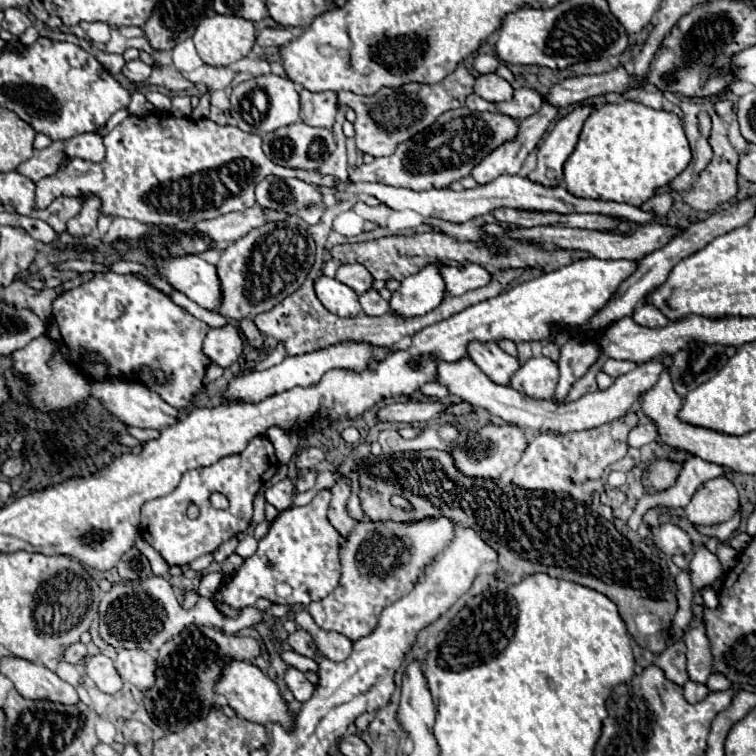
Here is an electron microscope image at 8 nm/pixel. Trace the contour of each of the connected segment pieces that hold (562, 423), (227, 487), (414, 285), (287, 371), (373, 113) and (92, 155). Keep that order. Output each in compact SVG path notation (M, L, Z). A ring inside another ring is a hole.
M462 357L454 363L446 363L440 361L436 367L436 383L444 385L448 389L450 395L456 395L476 407L484 407L486 411L490 411L492 415L508 421L508 423L516 423L516 425L524 425L526 429L534 429L534 431L554 431L554 433L568 433L568 431L586 431L586 429L594 429L600 427L608 421L614 421L616 417L622 417L624 413L628 413L628 409L632 407L632 403L648 389L652 389L658 381L658 375L664 371L664 363L662 361L648 361L648 363L640 363L634 371L618 377L608 389L604 391L592 391L582 395L578 401L572 403L564 403L564 405L552 405L552 401L544 401L544 399L534 399L528 397L526 393L516 391L510 385L500 385L494 383L480 367L476 367L468 357Z
M264 435L254 437L242 453L222 457L210 467L186 471L182 475L180 485L170 495L146 501L142 505L140 531L146 535L142 539L148 541L164 557L168 565L188 565L190 561L206 553L214 553L224 541L246 531L246 527L252 521L252 501L260 487L276 471L278 459L274 453L274 445ZM214 491L220 491L228 497L230 507L226 511L218 511L210 505L208 497ZM190 503L194 503L200 509L200 515L196 519L190 519L186 513Z
M428 265L428 269L406 277L390 299L394 315L408 319L436 309L444 299L444 281L438 271L440 265Z
M344 341L344 343L336 343L312 353L304 353L304 355L296 355L296 357L286 357L280 365L274 365L266 371L258 371L258 373L250 373L244 377L236 377L228 383L226 391L222 393L224 401L230 403L258 403L270 395L278 395L284 393L292 387L310 387L320 383L322 375L332 371L332 369L348 369L348 371L356 371L362 373L366 371L366 367L372 361L384 361L394 349L390 347L376 347L364 341Z
M458 65L450 75L442 81L432 85L422 83L408 83L398 89L382 87L374 95L356 95L356 93L338 93L338 103L346 103L356 111L356 147L372 157L388 157L396 151L400 143L410 139L412 135L428 129L444 111L464 107L464 99L472 93L474 75L464 67Z
M78 133L66 141L66 155L88 161L104 159L104 143L98 133Z

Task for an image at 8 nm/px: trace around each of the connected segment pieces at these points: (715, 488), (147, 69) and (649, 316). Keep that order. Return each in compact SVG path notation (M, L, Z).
M719 476L698 487L684 511L690 523L718 525L728 521L728 509L737 498L738 493L733 483Z
M134 59L134 61L128 61L124 67L122 67L122 75L132 81L132 83L144 83L152 73L152 67L146 65L142 59Z
M640 303L636 309L634 309L634 317L632 317L638 325L642 327L666 327L670 321L656 309L652 307L650 303Z

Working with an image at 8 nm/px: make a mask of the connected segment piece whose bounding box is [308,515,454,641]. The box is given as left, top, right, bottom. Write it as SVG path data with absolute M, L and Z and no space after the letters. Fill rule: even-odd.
M426 517L420 521L358 521L346 543L340 547L342 577L338 587L324 599L310 603L308 613L324 631L338 631L350 641L368 635L384 607L408 595L424 569L442 553L454 537L454 523L444 517Z

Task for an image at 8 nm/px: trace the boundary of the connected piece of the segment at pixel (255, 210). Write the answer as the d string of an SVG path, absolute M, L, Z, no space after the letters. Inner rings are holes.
M254 205L250 209L238 211L238 213L226 213L212 221L200 221L194 225L194 229L186 229L184 233L204 233L210 237L220 249L228 247L232 241L244 237L252 229L268 223L268 221L280 221L286 219L286 211L274 211L260 205Z

